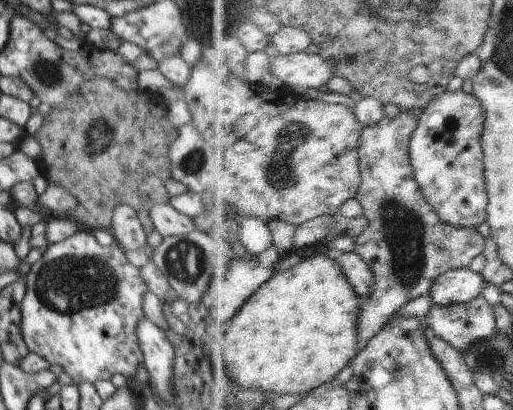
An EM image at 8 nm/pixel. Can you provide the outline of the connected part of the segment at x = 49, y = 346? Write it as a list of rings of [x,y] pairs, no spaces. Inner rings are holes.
[[[78,232],[66,238],[64,241],[48,245],[48,248],[43,252],[43,257],[37,261],[34,265],[31,265],[31,271],[26,275],[25,279],[25,298],[21,303],[21,335],[27,345],[27,349],[39,357],[43,357],[45,361],[49,361],[51,365],[60,366],[69,376],[75,385],[81,385],[84,383],[91,383],[95,385],[98,381],[110,380],[114,374],[121,374],[129,380],[137,373],[137,367],[144,363],[143,353],[139,343],[137,341],[137,335],[135,335],[135,327],[137,327],[137,321],[144,317],[143,311],[143,295],[150,294],[145,281],[141,276],[139,267],[135,267],[127,260],[125,253],[123,253],[120,245],[116,242],[111,243],[107,247],[99,245],[94,235],[91,233]]]

